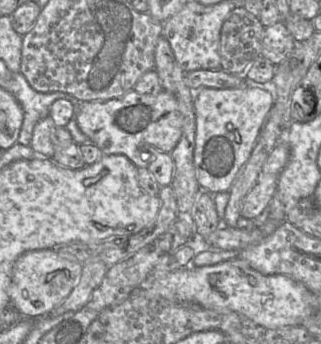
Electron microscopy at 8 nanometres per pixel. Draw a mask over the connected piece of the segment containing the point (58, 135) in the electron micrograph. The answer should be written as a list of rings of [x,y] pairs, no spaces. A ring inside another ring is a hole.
[[[50,116],[40,120],[33,129],[30,146],[41,156],[51,159],[54,153],[74,142],[65,127],[57,126]]]

